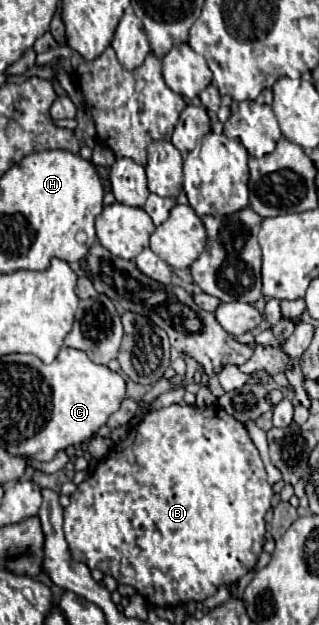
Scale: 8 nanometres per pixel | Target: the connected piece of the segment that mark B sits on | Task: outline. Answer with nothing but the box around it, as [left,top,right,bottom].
[63,404,273,606]

